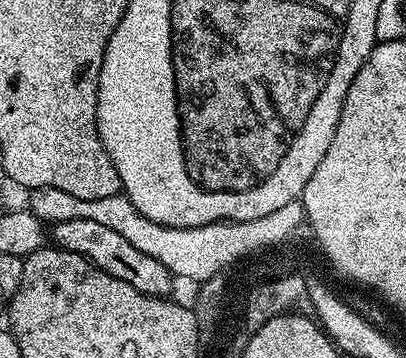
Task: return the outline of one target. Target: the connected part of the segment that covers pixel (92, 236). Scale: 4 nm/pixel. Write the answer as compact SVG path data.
M66 219L55 222L50 229L50 241L55 248L65 249L74 255L82 255L93 265L106 271L106 275L114 275L114 279L122 279L122 283L130 283L138 291L142 291L151 297L167 298L174 284L172 272L170 272L158 259L150 259L143 251L118 235L118 231L106 227L95 219Z

